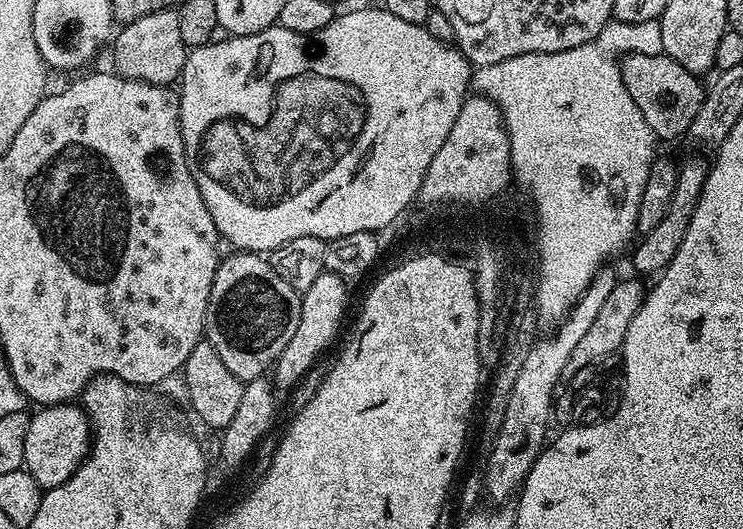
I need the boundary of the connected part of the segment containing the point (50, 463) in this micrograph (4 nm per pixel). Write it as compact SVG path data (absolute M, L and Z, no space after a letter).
M69 402L66 404L50 404L41 407L31 413L32 421L30 430L26 430L26 454L24 455L24 468L36 481L40 483L41 489L47 490L58 486L72 478L74 470L83 462L90 451L90 425L88 413L84 411L79 403Z

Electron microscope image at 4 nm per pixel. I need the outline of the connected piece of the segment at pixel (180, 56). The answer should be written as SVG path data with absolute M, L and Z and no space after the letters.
M163 8L154 10L154 14L142 14L142 18L127 21L121 28L124 29L115 33L114 43L111 45L112 56L116 59L114 68L119 75L147 84L172 86L179 81L189 49L182 42L182 30L178 27L175 8Z

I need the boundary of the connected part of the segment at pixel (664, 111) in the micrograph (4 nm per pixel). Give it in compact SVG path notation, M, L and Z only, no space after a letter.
M630 52L619 61L619 65L626 90L630 98L634 98L634 106L642 110L642 118L646 118L646 126L650 126L657 141L676 140L679 136L687 137L694 117L698 115L698 110L702 110L705 81L686 70L686 66L682 66L674 58L660 52Z

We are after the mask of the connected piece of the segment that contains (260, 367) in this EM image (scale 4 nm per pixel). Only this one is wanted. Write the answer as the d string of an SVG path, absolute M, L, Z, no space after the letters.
M254 252L231 253L219 261L214 274L214 286L210 286L210 298L206 306L206 318L204 319L204 336L218 350L218 358L226 362L230 374L234 374L242 381L258 380L265 375L264 372L275 365L276 360L286 350L286 342L290 342L294 330L298 327L300 317L301 293L296 292L268 264L263 255Z

